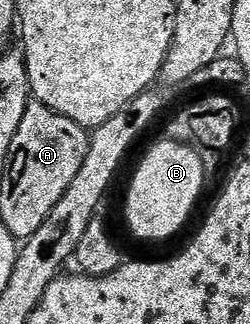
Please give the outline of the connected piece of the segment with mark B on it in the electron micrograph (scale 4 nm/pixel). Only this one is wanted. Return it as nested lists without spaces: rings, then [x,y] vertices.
[[[161,141],[143,156],[126,194],[126,222],[131,232],[146,242],[162,242],[172,237],[189,220],[206,178],[202,171],[203,155],[195,147]]]

